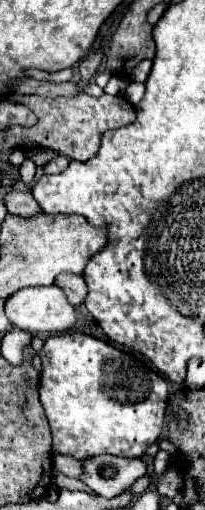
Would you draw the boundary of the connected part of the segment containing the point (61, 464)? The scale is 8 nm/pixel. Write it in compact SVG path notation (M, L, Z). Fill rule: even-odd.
M62 454L54 456L54 468L60 470L62 474L70 476L70 478L80 478L82 476L82 470L84 470L80 460L76 460L72 456L62 456Z

